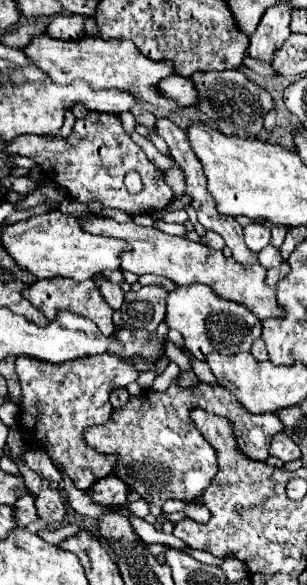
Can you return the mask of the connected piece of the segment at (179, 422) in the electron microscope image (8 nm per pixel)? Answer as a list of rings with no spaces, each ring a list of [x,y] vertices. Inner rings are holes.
[[[176,377],[162,393],[144,389],[142,395],[134,395],[124,407],[114,409],[106,425],[88,427],[84,431],[88,447],[118,457],[114,475],[120,475],[130,489],[138,491],[138,495],[148,501],[152,515],[158,515],[168,499],[198,499],[218,471],[216,449],[200,437],[198,427],[190,419],[190,411],[194,407],[226,417],[232,423],[238,451],[244,451],[248,459],[266,461],[272,435],[282,431],[282,423],[274,413],[254,415],[244,411],[234,395],[218,383],[196,381],[192,387],[182,387],[180,377]]]

